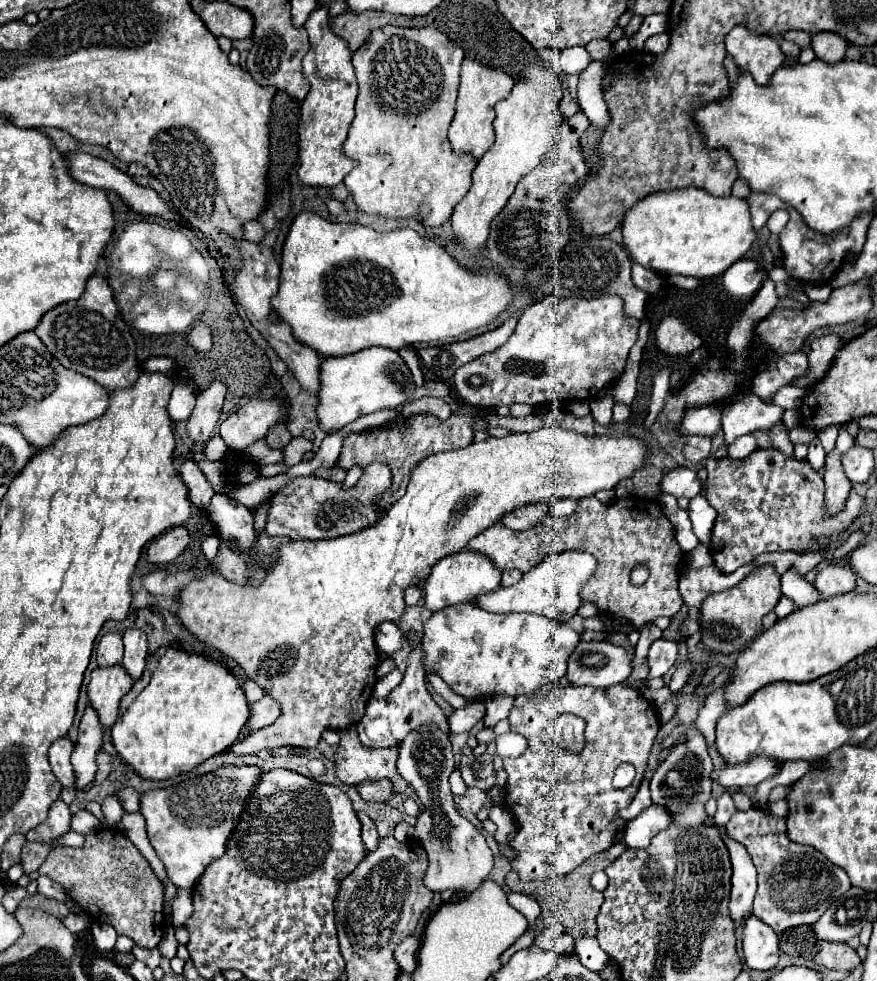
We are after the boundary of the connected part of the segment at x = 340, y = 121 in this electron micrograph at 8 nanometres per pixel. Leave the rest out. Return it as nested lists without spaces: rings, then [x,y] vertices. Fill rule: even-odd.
[[[316,6],[308,16],[304,28],[310,36],[310,52],[302,60],[304,76],[310,82],[310,92],[302,102],[300,118],[300,170],[298,176],[310,186],[336,186],[358,164],[344,156],[344,140],[354,118],[354,102],[358,94],[356,74],[352,66],[352,52],[340,36],[330,30],[330,16],[326,6]]]

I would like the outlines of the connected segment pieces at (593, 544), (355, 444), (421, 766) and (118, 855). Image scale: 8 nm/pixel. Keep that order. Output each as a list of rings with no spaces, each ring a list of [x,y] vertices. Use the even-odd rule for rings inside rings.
[[[594,496],[584,498],[570,516],[564,518],[552,514],[552,530],[512,532],[510,528],[504,528],[500,522],[496,522],[470,540],[468,548],[486,554],[500,570],[520,568],[522,572],[536,566],[536,562],[548,556],[548,552],[588,552],[598,560],[598,570],[580,592],[582,600],[594,604],[604,616],[626,620],[636,630],[660,616],[674,616],[682,606],[678,580],[684,552],[676,542],[672,522],[662,512],[662,506],[654,500],[644,502],[636,498],[634,502],[632,498],[622,498],[612,504],[602,504]],[[634,566],[646,566],[650,570],[650,578],[642,586],[634,586],[630,582],[630,572]]]
[[[416,414],[416,416],[404,418],[402,422],[392,424],[392,426],[370,428],[370,430],[364,430],[364,432],[348,434],[344,438],[344,444],[342,444],[338,466],[344,468],[346,472],[354,466],[366,468],[372,462],[382,462],[382,464],[390,466],[392,486],[378,500],[378,508],[382,512],[386,512],[394,504],[394,500],[398,500],[406,492],[408,472],[412,472],[412,468],[416,468],[416,464],[420,464],[430,454],[464,448],[472,442],[474,420],[476,420],[474,414],[452,414],[448,420],[438,420],[432,414]]]
[[[432,722],[410,732],[398,746],[396,770],[414,788],[416,796],[422,802],[422,812],[416,820],[414,836],[428,854],[424,884],[432,892],[442,892],[442,890],[454,890],[466,894],[474,892],[492,870],[494,860],[492,860],[492,850],[488,848],[480,830],[464,816],[460,816],[460,812],[454,806],[454,796],[448,784],[450,774],[456,770],[450,736]]]
[[[114,828],[88,834],[80,848],[56,846],[50,850],[46,862],[40,866],[40,874],[60,882],[64,890],[100,924],[110,924],[118,934],[124,934],[142,948],[156,948],[164,934],[164,886],[152,872],[148,860],[130,842],[130,838]]]

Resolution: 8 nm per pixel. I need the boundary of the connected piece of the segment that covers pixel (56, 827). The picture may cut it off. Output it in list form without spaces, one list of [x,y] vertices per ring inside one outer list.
[[[56,800],[56,806],[50,808],[50,818],[42,824],[42,826],[36,826],[32,828],[26,838],[32,840],[32,842],[52,842],[56,840],[58,836],[66,834],[70,830],[70,808],[62,802],[62,800]]]

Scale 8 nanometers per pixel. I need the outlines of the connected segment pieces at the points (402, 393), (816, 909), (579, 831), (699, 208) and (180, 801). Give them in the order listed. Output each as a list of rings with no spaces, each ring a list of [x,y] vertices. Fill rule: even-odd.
[[[364,348],[348,356],[328,356],[320,366],[320,392],[316,422],[326,434],[334,434],[364,414],[396,408],[412,400],[416,384],[398,352],[388,348]]]
[[[736,810],[726,824],[726,834],[748,850],[754,866],[758,868],[758,892],[752,914],[764,920],[764,924],[778,934],[796,926],[810,926],[834,902],[842,900],[852,886],[848,874],[840,866],[832,864],[822,852],[812,846],[792,842],[786,834],[786,818],[778,818],[768,810]]]
[[[562,678],[556,684],[548,684],[532,694],[516,696],[508,720],[512,732],[522,734],[528,740],[528,748],[518,758],[502,758],[504,770],[508,772],[504,806],[514,814],[518,822],[516,838],[510,844],[512,850],[516,852],[512,858],[512,868],[518,872],[520,880],[524,882],[566,876],[568,872],[578,868],[584,860],[588,860],[592,854],[608,850],[612,846],[612,838],[616,830],[624,826],[624,820],[618,818],[618,810],[626,808],[634,800],[638,786],[644,778],[650,748],[660,728],[658,714],[652,708],[652,704],[640,696],[636,688],[628,688],[622,684],[616,684],[612,688],[572,686],[566,678]],[[564,712],[576,714],[586,720],[586,746],[582,752],[564,750],[548,734],[548,724],[554,722],[556,714],[564,714]],[[624,762],[634,764],[636,778],[632,780],[630,786],[616,788],[612,786],[614,770]]]
[[[696,186],[646,196],[626,212],[622,232],[624,232],[624,246],[628,248],[630,258],[634,262],[644,264],[646,268],[656,270],[664,276],[680,274],[692,278],[712,278],[724,274],[734,262],[744,258],[744,254],[756,240],[756,232],[750,222],[750,206],[746,198],[736,196],[716,198]]]
[[[222,766],[170,788],[148,790],[142,796],[140,814],[146,820],[148,840],[176,888],[192,890],[204,868],[224,854],[228,836],[260,772],[256,766]]]

